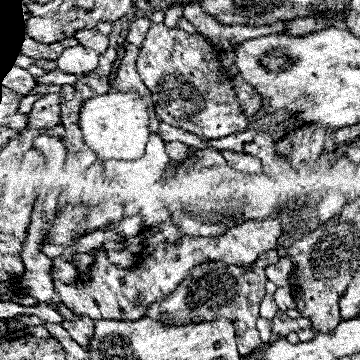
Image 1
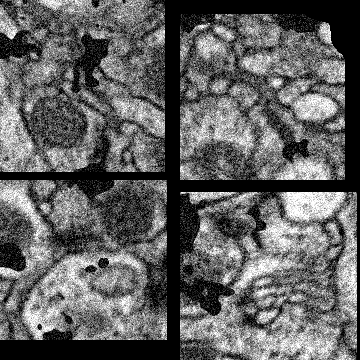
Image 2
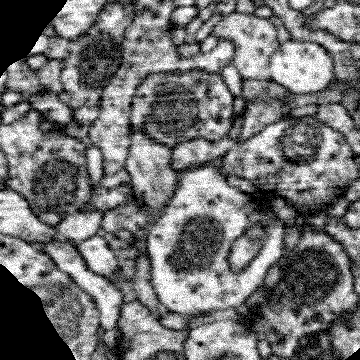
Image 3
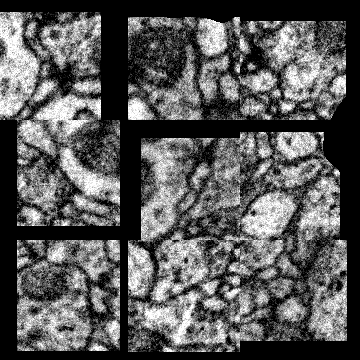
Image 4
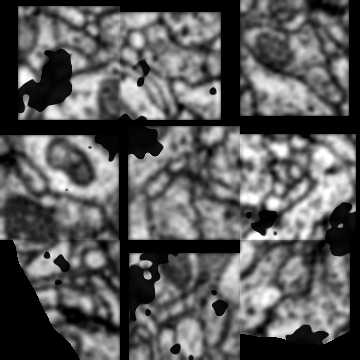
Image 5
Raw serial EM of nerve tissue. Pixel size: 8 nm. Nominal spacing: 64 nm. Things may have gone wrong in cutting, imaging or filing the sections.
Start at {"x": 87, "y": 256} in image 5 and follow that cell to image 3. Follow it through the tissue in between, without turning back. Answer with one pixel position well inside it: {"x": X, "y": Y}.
{"x": 338, "y": 206}

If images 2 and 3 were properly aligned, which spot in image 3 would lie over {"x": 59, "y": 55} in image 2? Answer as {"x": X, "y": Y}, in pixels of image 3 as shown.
{"x": 117, "y": 213}

